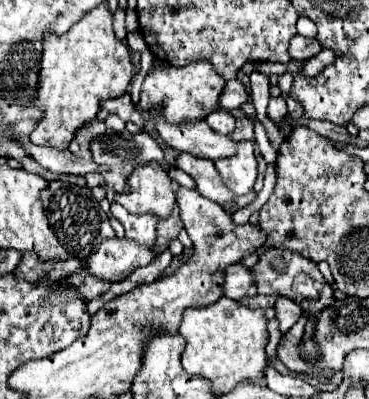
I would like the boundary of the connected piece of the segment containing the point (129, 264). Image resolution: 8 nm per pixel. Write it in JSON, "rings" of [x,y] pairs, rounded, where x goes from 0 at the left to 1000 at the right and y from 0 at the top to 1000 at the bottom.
{"rings":[[[285,596],[263,632],[236,647],[230,677],[252,692],[274,692],[279,702],[333,702],[366,672],[398,667],[420,652],[420,617],[393,617],[366,602],[339,596]]]}

